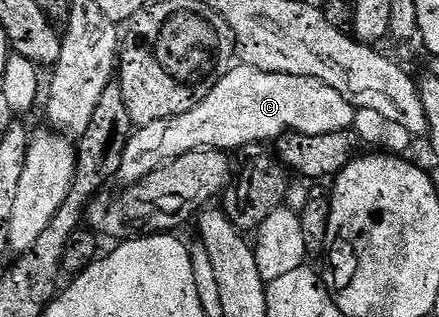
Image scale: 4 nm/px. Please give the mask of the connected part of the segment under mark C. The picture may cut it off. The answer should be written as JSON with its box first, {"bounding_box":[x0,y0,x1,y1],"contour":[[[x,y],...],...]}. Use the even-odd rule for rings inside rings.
{"bounding_box":[116,65,354,185],"contour":[[[234,65],[195,109],[187,109],[187,113],[179,113],[179,117],[163,118],[136,128],[123,149],[116,182],[121,185],[138,183],[171,160],[192,151],[233,153],[238,147],[252,143],[276,141],[284,131],[308,135],[348,131],[353,126],[354,110],[339,93],[335,93],[335,89],[331,89],[331,85],[323,85],[318,79]]]}

